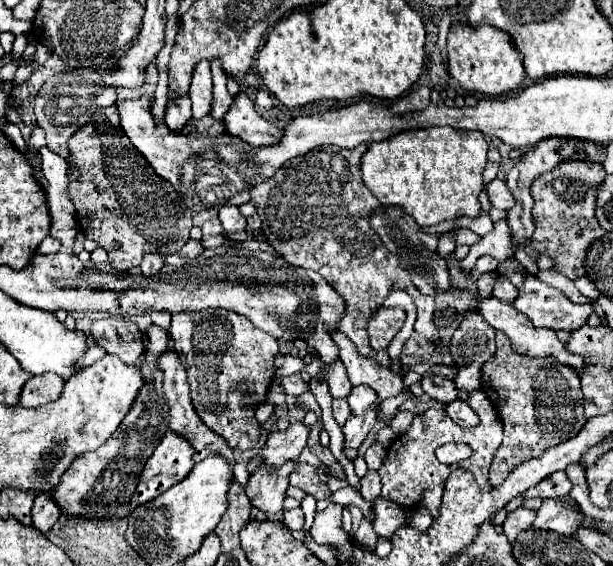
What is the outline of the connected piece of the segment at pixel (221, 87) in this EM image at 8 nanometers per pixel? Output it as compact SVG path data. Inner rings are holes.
M212 61L212 75L214 75L214 105L212 105L212 115L222 121L228 105L232 103L232 95L226 89L228 75L224 75L220 61Z

